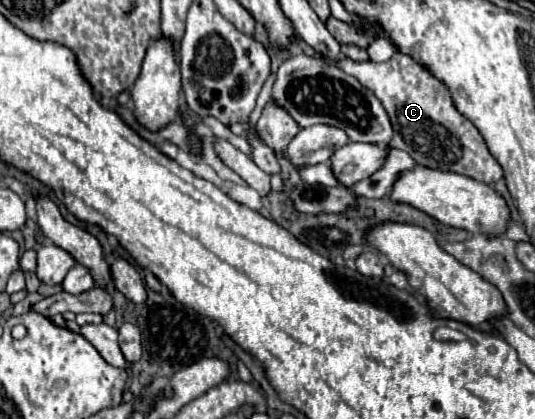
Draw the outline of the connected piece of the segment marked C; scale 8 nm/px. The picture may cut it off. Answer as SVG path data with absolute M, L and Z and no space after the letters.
M396 52L382 64L372 60L354 62L346 58L338 62L338 68L360 80L362 86L370 88L380 98L394 128L394 138L390 142L392 148L408 152L418 164L432 170L464 174L486 184L496 184L502 178L500 164L488 152L478 128L454 108L448 88L410 56Z

